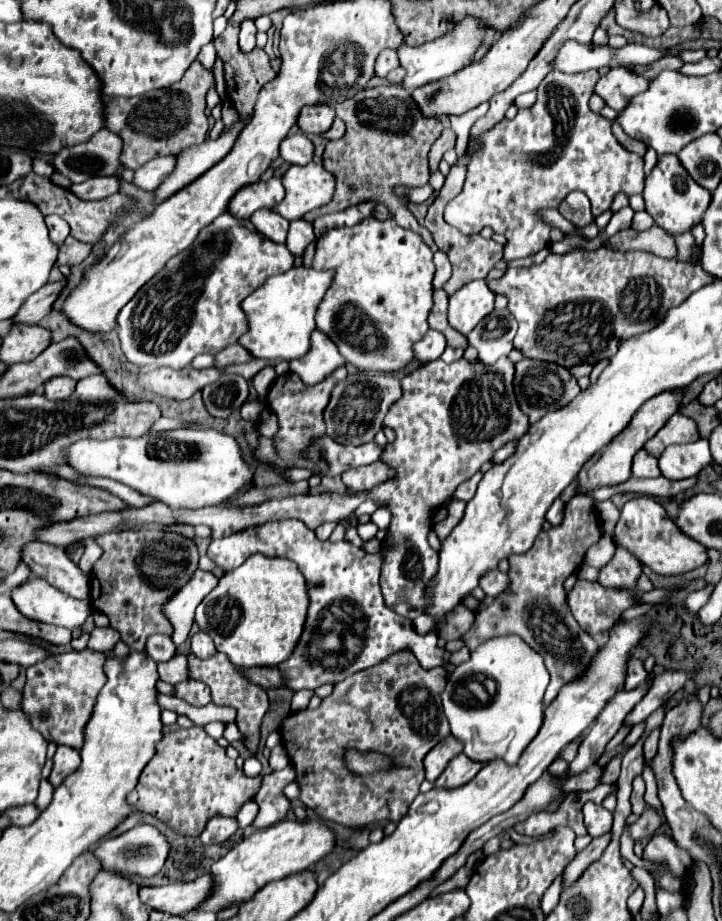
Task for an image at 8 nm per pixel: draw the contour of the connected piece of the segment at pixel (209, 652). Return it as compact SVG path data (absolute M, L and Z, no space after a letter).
M196 632L192 636L192 654L206 660L216 654L216 646L212 644L212 638L206 632Z

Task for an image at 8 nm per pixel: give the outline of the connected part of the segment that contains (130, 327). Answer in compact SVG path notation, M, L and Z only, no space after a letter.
M230 212L218 216L184 252L174 256L150 282L146 282L136 296L120 310L118 334L122 342L122 352L126 358L140 368L186 368L198 354L218 354L228 344L236 344L240 336L248 330L248 316L242 312L242 302L248 298L264 280L270 276L288 272L294 268L294 254L286 244L276 244L254 232L250 220L240 220Z

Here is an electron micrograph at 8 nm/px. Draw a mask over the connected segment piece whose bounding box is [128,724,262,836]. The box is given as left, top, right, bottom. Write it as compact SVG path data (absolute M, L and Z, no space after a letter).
M170 724L162 728L162 738L156 744L156 754L154 758L146 764L142 776L140 776L140 784L132 790L132 794L128 796L128 802L142 810L148 812L156 818L160 818L162 822L166 822L170 828L178 830L180 834L188 834L188 836L196 836L204 830L208 818L222 814L222 816L236 816L238 808L252 800L260 789L262 775L249 777L234 764L234 760L230 760L226 756L226 750L222 746L218 746L218 742L206 734L204 726L192 726L192 728L180 728L178 724Z

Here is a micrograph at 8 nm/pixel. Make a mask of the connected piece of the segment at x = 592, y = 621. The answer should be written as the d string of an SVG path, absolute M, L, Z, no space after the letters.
M578 580L568 592L568 606L572 616L590 636L610 630L620 614L632 604L632 592L604 588L602 584L588 580Z

